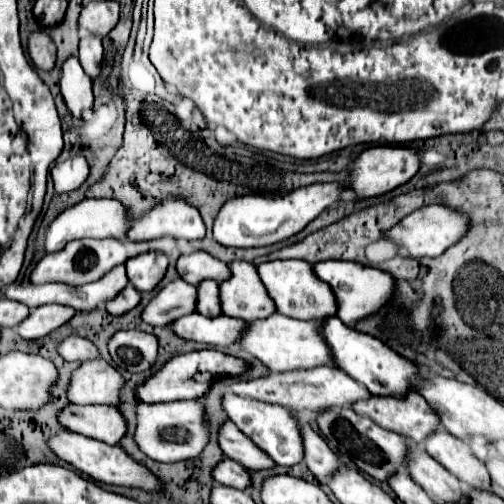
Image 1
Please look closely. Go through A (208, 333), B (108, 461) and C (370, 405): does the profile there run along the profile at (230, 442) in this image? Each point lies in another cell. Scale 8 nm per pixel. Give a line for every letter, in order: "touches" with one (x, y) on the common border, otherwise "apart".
A: apart
B: apart
C: apart

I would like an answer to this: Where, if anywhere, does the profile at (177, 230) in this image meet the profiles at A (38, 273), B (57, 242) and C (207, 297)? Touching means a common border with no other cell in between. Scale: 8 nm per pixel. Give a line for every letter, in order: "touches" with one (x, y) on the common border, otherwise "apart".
A: touches (155, 238)
B: touches (126, 230)
C: apart

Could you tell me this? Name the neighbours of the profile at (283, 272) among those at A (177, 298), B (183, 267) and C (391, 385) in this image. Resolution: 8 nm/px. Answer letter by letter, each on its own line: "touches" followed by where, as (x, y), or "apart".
A: apart
B: apart
C: touches (325, 319)

